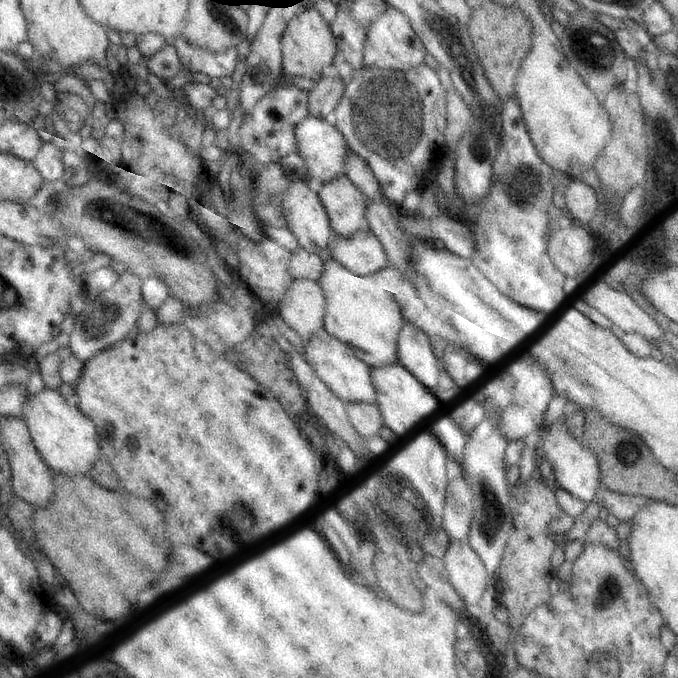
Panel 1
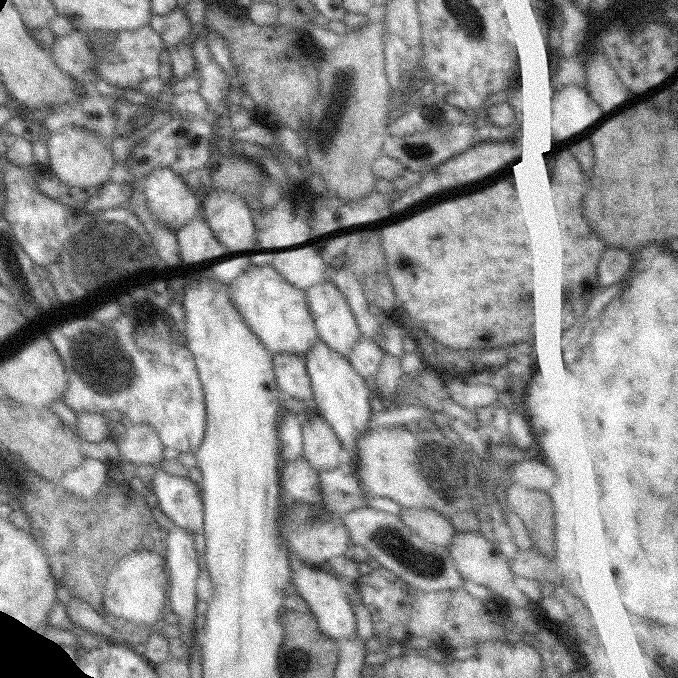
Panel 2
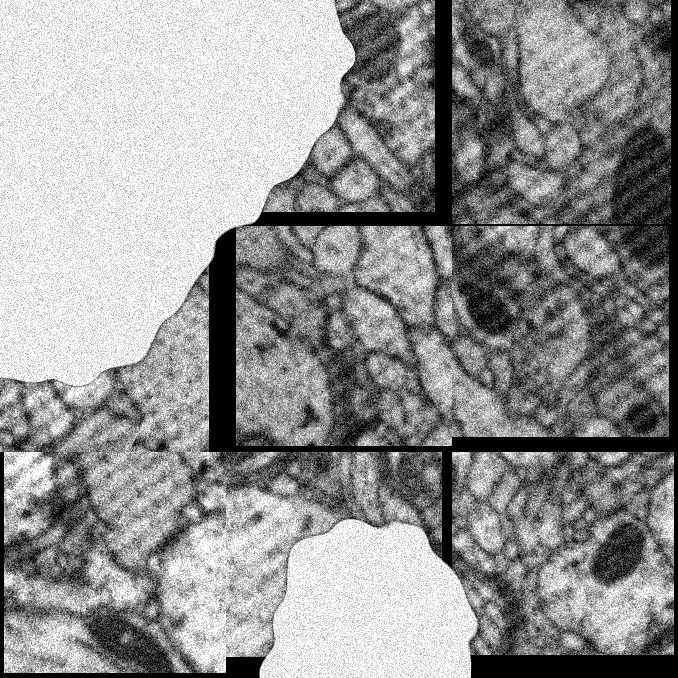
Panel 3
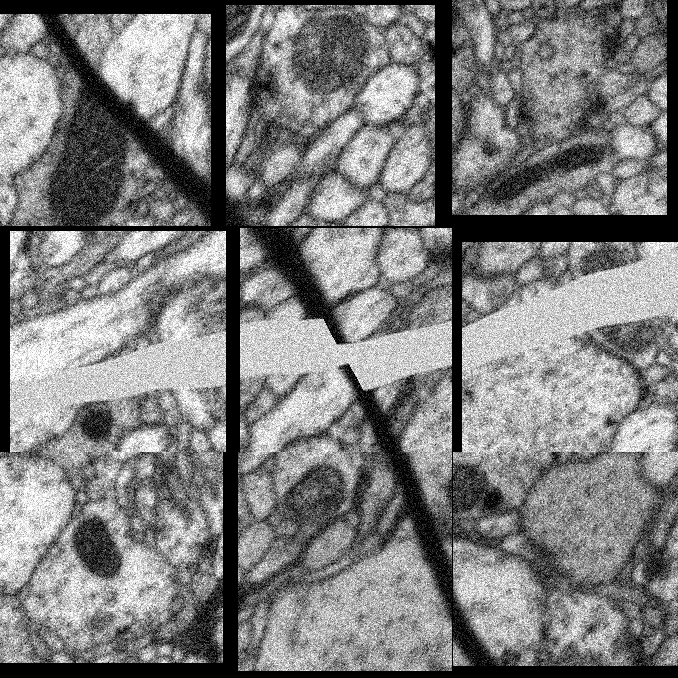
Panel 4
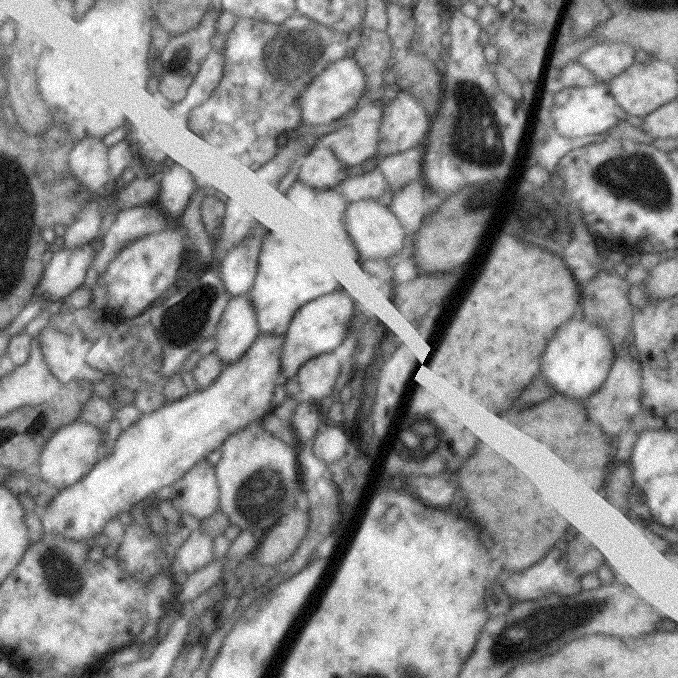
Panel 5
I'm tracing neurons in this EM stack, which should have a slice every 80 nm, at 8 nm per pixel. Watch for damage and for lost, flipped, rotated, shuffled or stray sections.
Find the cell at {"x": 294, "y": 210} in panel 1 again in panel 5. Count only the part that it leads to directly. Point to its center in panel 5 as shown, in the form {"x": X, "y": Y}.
{"x": 405, "y": 124}

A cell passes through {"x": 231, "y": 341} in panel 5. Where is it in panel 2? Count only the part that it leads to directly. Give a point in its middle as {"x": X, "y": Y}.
{"x": 290, "y": 370}

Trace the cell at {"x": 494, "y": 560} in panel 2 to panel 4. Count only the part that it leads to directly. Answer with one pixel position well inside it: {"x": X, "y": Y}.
{"x": 254, "y": 541}

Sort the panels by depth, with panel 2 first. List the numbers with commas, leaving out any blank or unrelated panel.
2, 1, 4, 3, 5

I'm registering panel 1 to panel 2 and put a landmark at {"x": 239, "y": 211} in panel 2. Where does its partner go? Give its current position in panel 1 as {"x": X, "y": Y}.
{"x": 290, "y": 218}

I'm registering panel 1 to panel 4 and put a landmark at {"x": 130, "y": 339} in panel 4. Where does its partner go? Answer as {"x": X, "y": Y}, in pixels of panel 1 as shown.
{"x": 586, "y": 394}

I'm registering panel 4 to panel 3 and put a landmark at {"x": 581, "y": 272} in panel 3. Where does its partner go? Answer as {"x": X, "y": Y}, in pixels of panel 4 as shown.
{"x": 172, "y": 245}

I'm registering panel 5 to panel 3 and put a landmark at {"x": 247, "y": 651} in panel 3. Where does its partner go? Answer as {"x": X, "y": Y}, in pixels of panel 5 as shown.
{"x": 394, "y": 664}

